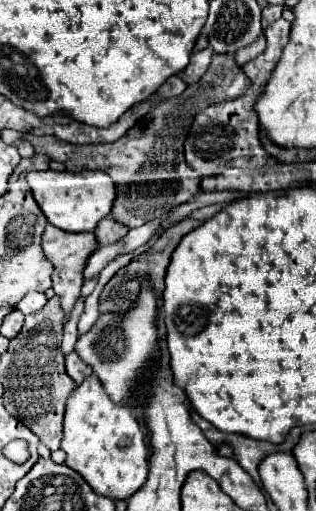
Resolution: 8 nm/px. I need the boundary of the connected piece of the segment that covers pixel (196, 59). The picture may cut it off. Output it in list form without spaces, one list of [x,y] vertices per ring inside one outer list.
[[[206,47],[206,49],[202,49],[202,51],[192,53],[188,67],[178,73],[180,79],[182,79],[186,85],[194,85],[194,81],[200,81],[200,77],[204,75],[204,71],[206,71],[208,65],[210,65],[212,53],[214,53],[212,47]]]

